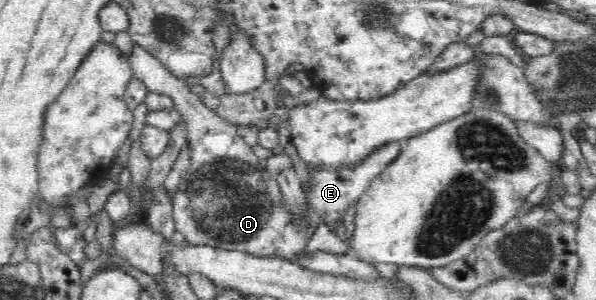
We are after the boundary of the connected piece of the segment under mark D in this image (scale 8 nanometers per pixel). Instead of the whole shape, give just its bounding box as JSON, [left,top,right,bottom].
[123,41,308,260]

